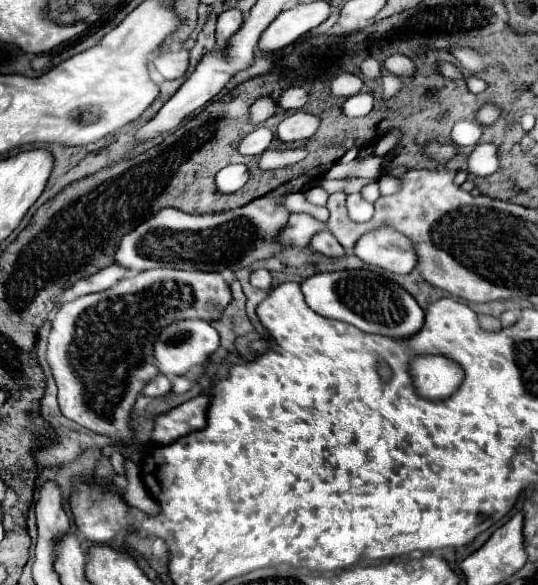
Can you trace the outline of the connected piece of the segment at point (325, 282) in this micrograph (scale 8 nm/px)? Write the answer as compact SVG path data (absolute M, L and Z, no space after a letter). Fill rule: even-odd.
M343 270L315 274L303 280L301 292L305 296L307 306L319 316L347 322L367 334L379 334L395 340L411 338L421 330L425 320L423 308L415 302L411 294L407 294L395 282L385 280L383 276L375 278L373 270Z

